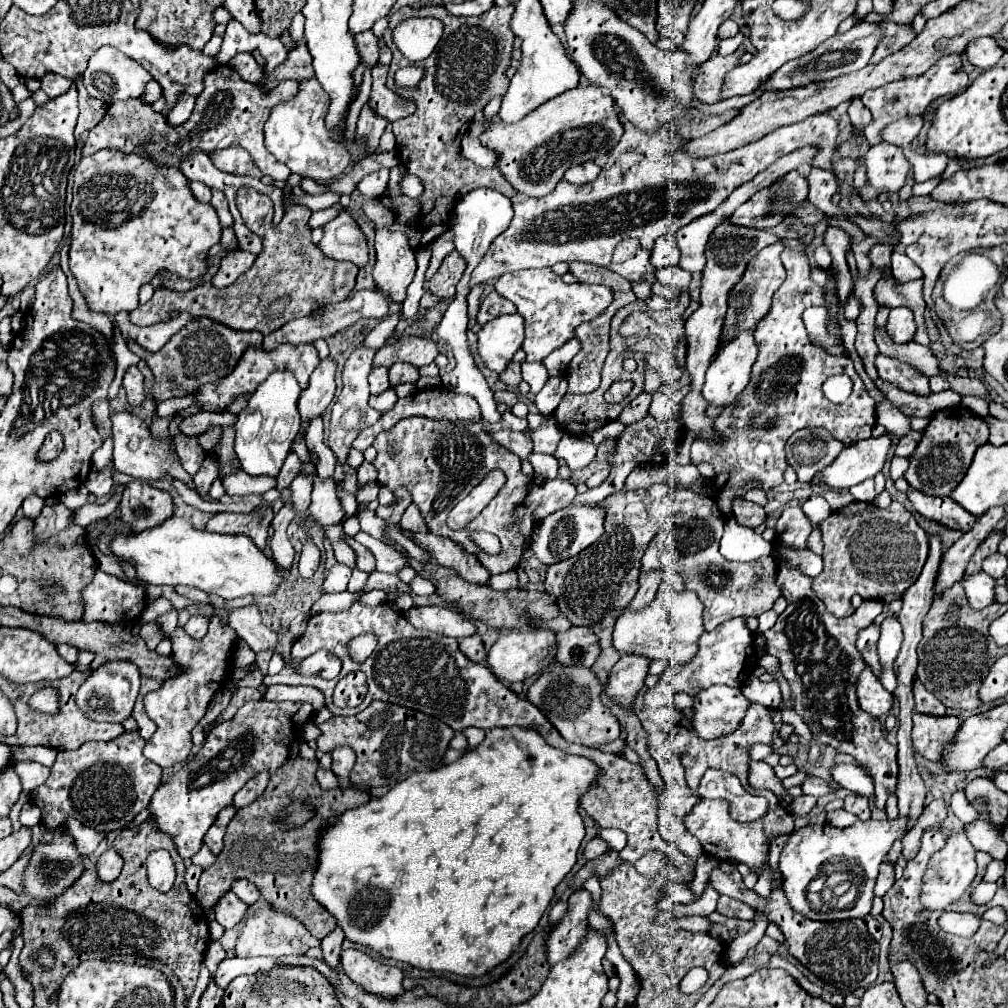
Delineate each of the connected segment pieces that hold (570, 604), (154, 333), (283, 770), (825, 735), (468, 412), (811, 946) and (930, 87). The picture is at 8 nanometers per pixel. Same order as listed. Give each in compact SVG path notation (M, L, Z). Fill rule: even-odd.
M631 489L631 491L615 491L613 495L601 501L605 509L605 533L593 547L587 547L579 555L559 561L547 567L545 591L553 595L559 611L573 623L589 627L597 639L601 653L593 663L593 671L607 685L611 667L619 661L615 647L611 645L611 633L617 621L617 615L625 611L639 589L639 569L641 555L645 547L659 531L659 523L649 515L649 493L647 489Z
M121 311L115 315L115 323L119 325L119 331L125 341L135 341L149 353L157 353L181 327L184 327L193 319L189 313L182 313L173 321L153 325L153 327L137 327L129 321L129 313Z
M287 759L277 771L271 773L269 785L263 795L237 811L237 815L227 825L223 851L217 855L215 863L201 873L199 879L199 891L195 897L205 911L214 907L217 899L221 899L221 895L231 889L231 883L235 879L247 879L259 887L262 897L269 901L269 905L293 915L301 923L307 923L309 932L319 940L335 929L333 915L329 915L319 903L315 903L309 889L317 867L317 833L323 819L359 807L367 803L371 795L353 785L337 787L331 791L321 789L315 781L317 767L317 759ZM291 797L309 797L309 803L315 807L315 817L299 829L283 831L281 825L275 825L275 819L283 815L283 807L291 803Z
M777 565L777 585L787 599L787 609L779 615L777 623L763 633L765 649L769 655L779 659L781 673L791 685L795 711L805 719L813 737L831 745L833 749L853 755L875 781L875 805L885 809L887 793L895 791L897 785L897 747L891 745L881 731L881 721L861 711L857 703L857 677L865 669L865 661L855 647L857 633L871 625L873 619L883 611L883 603L867 599L851 617L837 619L825 611L821 599L811 591L811 577L787 567Z
M447 387L423 389L423 391L415 391L415 393L411 393L409 397L397 399L395 407L389 409L389 411L385 411L385 413L379 417L379 421L377 421L375 425L371 425L369 429L363 429L363 431L357 435L357 439L353 441L351 447L353 447L353 449L359 449L359 451L365 451L365 449L373 443L375 435L379 435L381 431L391 429L397 421L401 421L401 419L405 419L405 417L413 417L413 415L431 417L431 419L451 419L451 421L455 421L455 419L471 419L471 421L479 421L479 419L481 419L479 405L477 405L477 401L475 401L471 395L457 395L457 393L449 391Z
M721 867L711 869L709 881L711 887L715 883L715 889L719 895L729 895L733 899L739 899L753 909L759 909L771 923L775 923L787 941L789 953L799 959L801 965L805 965L811 973L815 973L823 983L835 987L839 993L849 993L859 987L869 987L877 979L877 961L879 961L879 945L869 935L867 925L863 919L849 919L849 921L811 921L799 913L795 913L789 907L789 901L785 899L783 889L771 891L769 899L761 899L759 895L749 890L743 883L743 878L738 871L721 873Z
M947 55L941 57L927 73L923 73L921 77L909 77L909 79L899 79L893 83L887 83L885 87L879 89L871 89L865 95L861 95L861 101L867 109L871 109L873 119L869 125L865 125L863 129L853 129L853 137L865 137L869 147L877 145L881 141L881 129L891 123L897 121L901 117L909 117L909 115L923 115L925 107L935 101L937 97L945 97L945 95L957 95L963 93L967 89L969 81L967 81L967 73L963 71L961 65L961 57L959 55Z

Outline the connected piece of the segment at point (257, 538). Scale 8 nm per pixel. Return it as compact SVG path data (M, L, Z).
M263 505L249 515L237 515L237 513L213 515L205 529L211 533L221 533L221 535L223 533L225 535L247 535L259 549L265 549L267 529L271 521L273 521L273 509L269 505Z

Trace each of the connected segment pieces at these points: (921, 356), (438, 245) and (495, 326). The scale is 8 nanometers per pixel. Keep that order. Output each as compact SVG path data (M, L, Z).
M875 327L875 343L877 343L877 347L879 347L881 353L885 353L889 357L895 357L895 359L901 359L901 361L907 361L915 369L921 369L921 373L925 373L927 377L945 375L945 373L939 371L935 355L925 345L919 345L915 341L897 345L897 343L891 341L891 337L887 335L887 331L877 329L877 327Z
M445 231L441 237L437 237L433 243L431 243L431 251L433 251L433 257L431 257L431 263L429 263L429 269L425 273L425 280L431 279L431 275L439 269L441 261L445 255L449 255L451 251L455 249L455 243L453 243L453 231Z
M501 315L479 331L477 351L487 369L501 373L513 359L515 351L521 347L523 339L525 333L521 315Z

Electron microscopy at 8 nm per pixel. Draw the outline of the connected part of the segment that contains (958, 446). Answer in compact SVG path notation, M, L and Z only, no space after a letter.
M963 405L937 411L931 417L929 425L923 429L923 437L915 453L909 457L909 469L903 475L905 481L925 495L949 495L953 487L957 487L957 483L961 483L961 479L965 477L965 471L969 469L977 447L987 443L987 437L987 423Z

